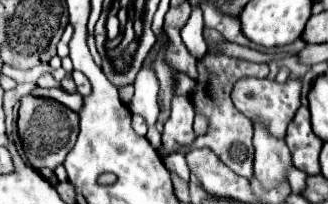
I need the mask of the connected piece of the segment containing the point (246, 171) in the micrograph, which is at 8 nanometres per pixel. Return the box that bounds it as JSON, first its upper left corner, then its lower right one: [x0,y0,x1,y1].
[191,51,269,179]

